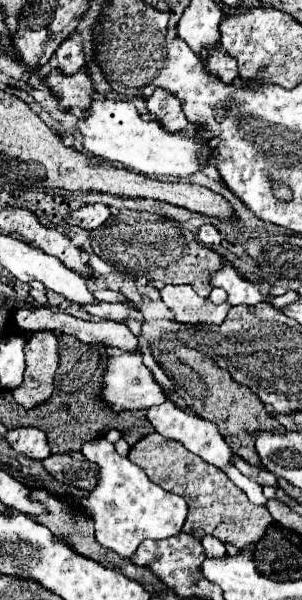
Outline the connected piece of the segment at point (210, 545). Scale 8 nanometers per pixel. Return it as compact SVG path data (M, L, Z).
M210 535L204 537L204 539L202 539L202 545L204 545L204 549L206 549L206 557L210 557L210 559L218 559L218 557L226 557L226 555L228 555L224 543L218 541L216 537L210 537Z

